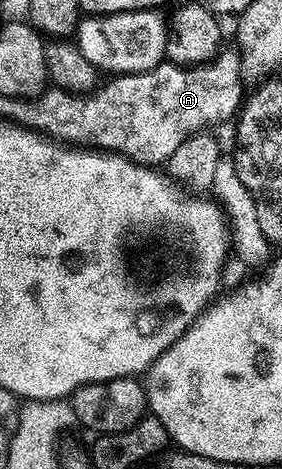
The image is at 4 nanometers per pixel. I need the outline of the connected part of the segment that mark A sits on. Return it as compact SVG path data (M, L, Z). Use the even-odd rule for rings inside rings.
M235 48L219 50L210 62L195 66L175 65L169 61L157 64L148 72L115 76L110 82L99 84L85 91L47 86L35 97L21 102L19 124L31 128L53 140L74 147L95 148L119 153L140 164L159 165L182 145L188 137L232 118L239 112L244 99L244 83L241 77L240 54Z

